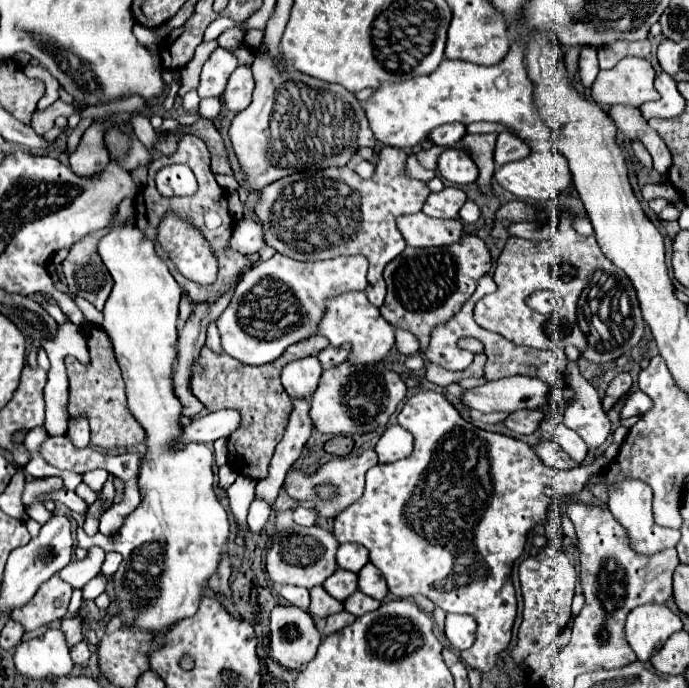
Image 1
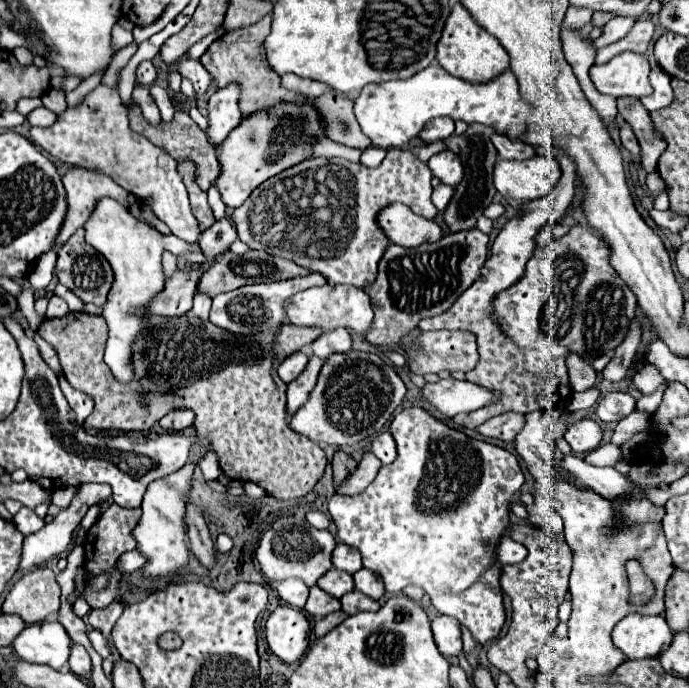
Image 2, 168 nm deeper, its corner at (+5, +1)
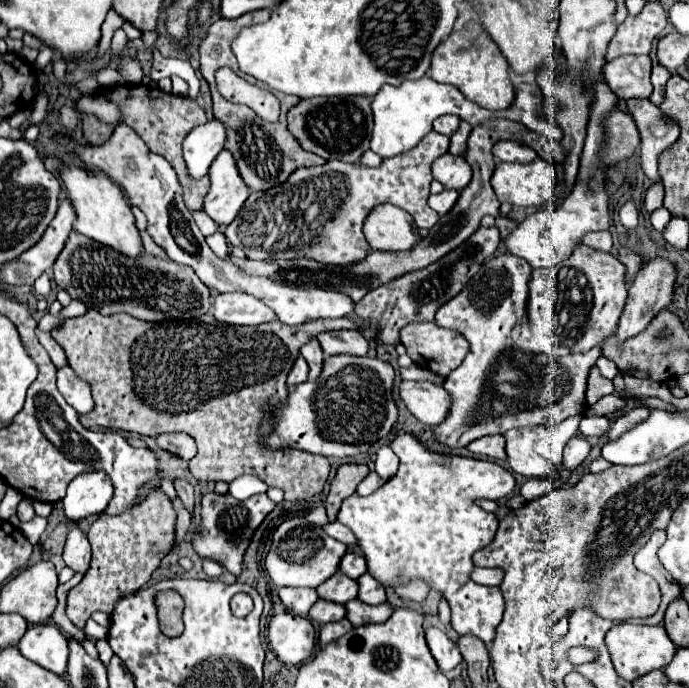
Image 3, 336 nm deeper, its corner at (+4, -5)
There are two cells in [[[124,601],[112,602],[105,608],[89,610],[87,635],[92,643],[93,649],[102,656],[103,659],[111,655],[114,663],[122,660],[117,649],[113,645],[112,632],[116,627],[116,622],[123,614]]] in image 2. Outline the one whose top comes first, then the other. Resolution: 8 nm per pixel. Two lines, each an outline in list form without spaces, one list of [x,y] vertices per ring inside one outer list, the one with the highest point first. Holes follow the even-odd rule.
[[[124,601],[112,602],[109,606],[105,608],[92,609],[89,610],[88,614],[88,628],[99,630],[103,636],[105,636],[106,641],[108,641],[109,649],[114,663],[122,660],[117,649],[113,645],[112,632],[114,627],[116,627],[116,622],[123,614]]]
[[[88,628],[87,635],[92,643],[93,649],[98,652],[103,659],[109,658],[111,653],[105,636],[103,636],[99,630],[91,628]]]

